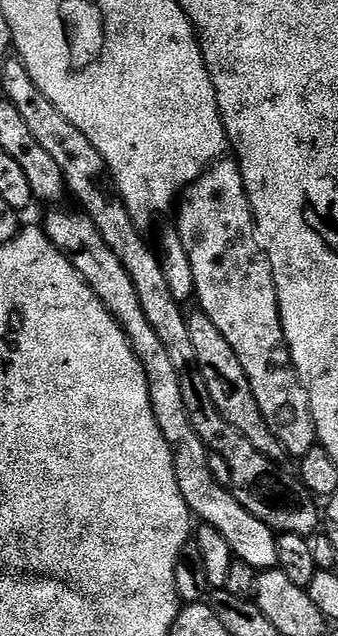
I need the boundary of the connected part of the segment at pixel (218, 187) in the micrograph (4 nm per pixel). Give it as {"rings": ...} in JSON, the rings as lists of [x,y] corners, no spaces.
{"rings":[[[223,158],[211,164],[206,173],[189,184],[182,193],[176,204],[177,212],[176,227],[184,242],[184,250],[188,250],[188,258],[192,258],[197,307],[210,319],[212,326],[216,326],[228,346],[232,346],[236,358],[240,358],[240,366],[244,366],[244,374],[248,374],[252,394],[256,394],[260,414],[264,414],[264,422],[268,422],[272,434],[276,434],[276,438],[282,443],[282,449],[291,457],[301,458],[316,446],[314,419],[310,413],[306,391],[302,389],[302,383],[294,373],[294,365],[290,363],[290,351],[282,329],[272,266],[254,237],[254,215],[246,197],[238,161]]]}

